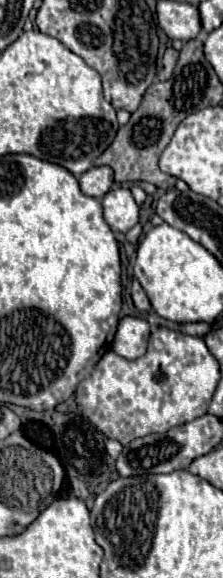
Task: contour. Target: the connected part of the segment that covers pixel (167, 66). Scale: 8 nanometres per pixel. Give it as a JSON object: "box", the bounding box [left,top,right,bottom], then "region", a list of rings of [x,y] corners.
{"box":[158,48,178,81],"region":[[[168,48],[162,58],[162,70],[158,72],[158,80],[166,81],[171,78],[178,60],[178,52],[174,48]]]}

